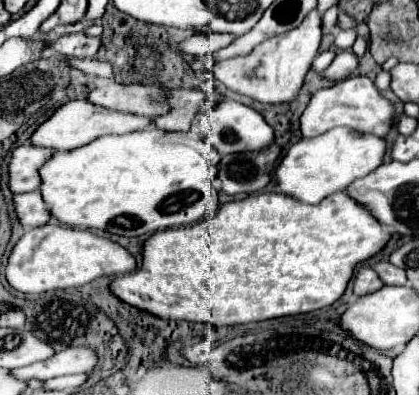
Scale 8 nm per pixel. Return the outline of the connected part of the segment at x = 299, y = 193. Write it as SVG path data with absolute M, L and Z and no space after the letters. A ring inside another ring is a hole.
M334 127L324 135L300 139L296 145L292 145L276 169L276 179L282 193L314 205L332 193L344 191L352 181L378 169L384 155L386 141L382 137L362 135L360 131L350 131L348 127Z

